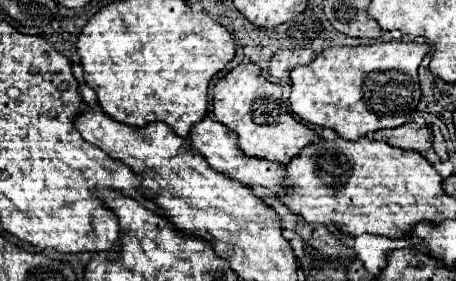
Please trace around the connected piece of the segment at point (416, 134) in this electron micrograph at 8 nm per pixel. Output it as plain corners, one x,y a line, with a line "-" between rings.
405,123
395,129
381,129
371,135
375,141
383,141
391,147
399,147
405,151
427,151
433,145
433,135
429,127
419,127
415,123

